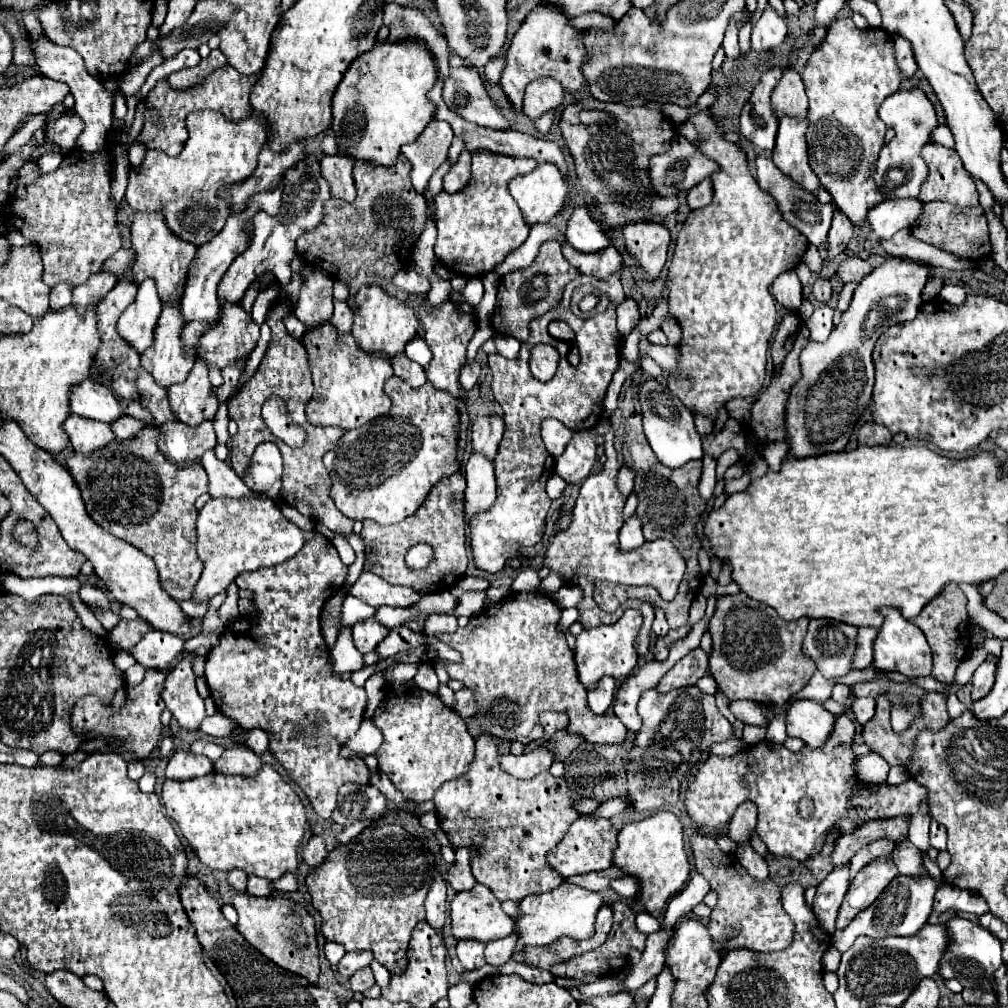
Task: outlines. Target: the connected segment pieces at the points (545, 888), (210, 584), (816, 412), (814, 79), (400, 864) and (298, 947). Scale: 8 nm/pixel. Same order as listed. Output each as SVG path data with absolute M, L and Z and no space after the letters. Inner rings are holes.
M482 734L476 740L476 756L468 772L460 778L454 778L442 784L434 796L434 804L440 818L440 828L450 836L450 842L458 848L474 846L476 850L480 850L480 854L476 854L472 860L472 872L476 882L482 882L492 892L496 892L496 898L500 902L504 900L520 902L528 894L550 892L552 888L562 884L562 876L558 876L558 872L554 872L546 864L546 852L552 850L564 838L564 834L568 832L568 826L580 816L576 810L572 810L572 802L580 798L582 796L574 792L564 782L564 778L554 778L548 772L532 780L512 778L500 768L500 754L492 738Z
M258 496L212 498L198 514L196 550L202 556L204 572L192 592L194 602L208 602L224 592L228 584L244 570L274 566L292 558L304 544L302 530L286 520L276 502Z
M888 258L860 280L850 308L842 314L842 322L832 330L830 338L822 344L814 340L806 344L800 354L802 380L792 388L786 416L792 458L842 452L846 448L854 430L854 418L862 416L872 398L874 344L886 326L904 324L916 316L922 304L920 292L928 276L928 264L906 258Z
M838 18L812 52L802 80L810 98L806 128L810 166L822 188L830 192L836 208L856 226L862 226L868 210L884 200L874 184L874 168L886 132L876 108L898 90L902 80L898 62L894 62L892 36L882 28L860 30L852 18Z
M372 824L368 826L364 832L360 832L356 838L352 838L348 844L342 844L338 848L334 848L332 852L328 852L326 856L326 862L320 864L318 868L310 870L310 874L306 876L306 888L312 896L312 906L320 912L322 916L322 936L326 940L332 940L332 942L338 942L346 948L346 952L358 952L358 950L370 950L374 954L374 960L382 962L382 966L390 972L390 974L402 974L406 972L406 966L408 966L408 956L406 956L406 948L408 948L408 942L410 942L410 936L412 936L412 930L414 926L424 918L424 898L426 898L426 892L428 892L428 882L432 880L432 874L434 874L434 854L430 850L426 850L418 838L412 838L408 836L408 832L398 826L398 824Z
M234 892L232 906L236 908L240 920L238 920L238 932L266 958L270 958L280 968L306 978L310 984L318 982L320 974L320 950L316 944L316 928L314 918L306 912L302 904L296 904L292 900L280 898L280 896L266 896L256 898L242 892Z

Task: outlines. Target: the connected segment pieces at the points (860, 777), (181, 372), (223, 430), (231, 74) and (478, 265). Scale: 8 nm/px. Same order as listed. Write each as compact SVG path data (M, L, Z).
M868 752L864 756L854 758L854 784L858 786L874 786L882 784L888 776L890 766L886 760L874 752Z
M164 306L156 328L154 348L146 350L140 358L142 368L152 374L156 384L160 384L162 388L184 382L194 366L194 356L182 350L182 328L184 320L180 316L180 308Z
M222 404L220 412L218 412L218 418L214 420L214 430L216 430L216 436L218 436L218 444L228 444L230 440L230 434L228 434L228 410L226 410L226 404Z
M222 66L218 68L218 72L212 72L202 84L198 84L196 88L186 88L186 90L172 90L170 84L166 84L166 80L158 80L156 86L150 90L150 94L146 96L144 104L146 104L146 116L144 116L144 126L142 132L138 134L138 142L146 146L146 150L162 150L168 156L176 156L182 150L182 144L188 139L188 131L186 128L186 116L190 112L200 112L200 110L216 110L222 116L226 116L228 120L242 120L246 116L250 116L250 104L248 104L248 96L252 86L256 84L258 76L244 76L240 72L236 72L232 66Z
M472 152L472 178L458 194L438 194L434 198L438 210L436 256L450 272L460 276L482 276L492 272L512 250L516 250L530 232L522 220L518 204L508 194L508 182L514 176L530 174L538 164L532 158L496 156L494 152Z

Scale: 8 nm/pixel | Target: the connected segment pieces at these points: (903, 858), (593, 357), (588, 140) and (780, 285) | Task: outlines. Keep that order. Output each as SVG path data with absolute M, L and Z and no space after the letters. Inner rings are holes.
M910 840L898 842L894 846L892 858L894 858L894 864L898 866L900 874L918 874L924 868L922 858L920 858L920 850Z
M612 276L610 280L594 278L596 288L606 288L610 306L592 318L578 318L570 310L570 296L574 288L578 288L578 278L572 280L564 288L564 296L550 312L538 316L538 320L530 322L530 344L522 342L520 354L514 360L504 356L488 354L488 366L492 370L492 394L502 408L502 418L506 424L504 438L500 442L498 454L494 458L494 472L496 472L496 486L498 498L494 506L478 514L470 520L470 548L474 562L480 570L496 574L504 568L504 564L516 556L520 546L536 546L544 536L546 514L550 510L552 500L546 494L546 480L554 474L554 456L548 454L542 438L540 438L540 422L544 418L556 418L571 430L579 428L594 428L602 418L602 398L606 388L620 364L620 346L622 338L616 328L616 304L624 300L624 290L620 284L620 276ZM550 320L564 320L576 334L576 344L580 350L580 364L572 366L566 360L564 344L554 340L548 334ZM534 344L550 344L560 352L560 364L552 380L540 382L530 374L528 356Z
M594 98L578 100L568 104L560 116L560 130L566 146L570 148L580 184L584 190L592 192L598 200L598 208L590 210L590 216L598 222L598 212L604 220L614 228L640 222L654 220L654 216L670 216L678 208L678 198L668 196L662 198L650 190L648 182L648 160L654 154L664 154L670 148L670 142L676 136L676 128L670 118L666 118L658 110L624 106L624 104L604 104ZM580 110L608 110L612 120L604 124L582 124L578 114Z
M794 270L780 274L772 284L774 298L788 310L798 310L802 302L802 284Z

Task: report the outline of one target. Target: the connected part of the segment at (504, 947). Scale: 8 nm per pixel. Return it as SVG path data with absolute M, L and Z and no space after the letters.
M510 934L504 940L496 940L496 942L486 944L486 962L494 968L504 966L510 960L510 954L514 950L516 940L518 940L518 934Z

